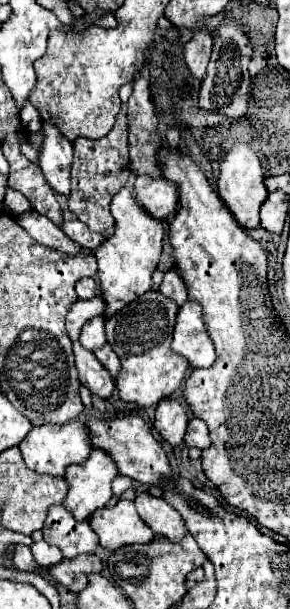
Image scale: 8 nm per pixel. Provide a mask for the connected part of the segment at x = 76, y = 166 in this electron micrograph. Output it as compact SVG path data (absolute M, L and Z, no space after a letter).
M131 84L123 85L119 89L119 96L123 107L117 115L117 121L113 129L107 133L107 137L101 139L85 139L77 137L73 141L73 165L71 165L71 193L69 193L69 209L77 215L79 221L83 221L91 231L103 233L115 225L115 219L109 211L113 195L119 193L119 189L125 187L125 181L129 177L129 145L127 145L127 99L132 95Z

